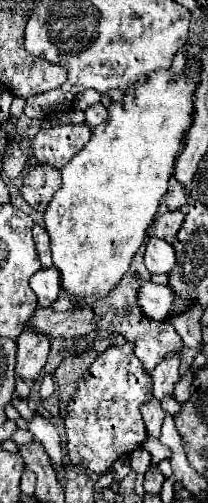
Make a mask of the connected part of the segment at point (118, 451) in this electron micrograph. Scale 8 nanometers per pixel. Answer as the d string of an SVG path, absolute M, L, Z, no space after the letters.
M134 343L108 347L84 371L78 387L66 407L64 429L66 447L72 465L80 465L96 475L112 471L112 465L138 449L146 439L140 405L150 399L150 375L134 355Z

